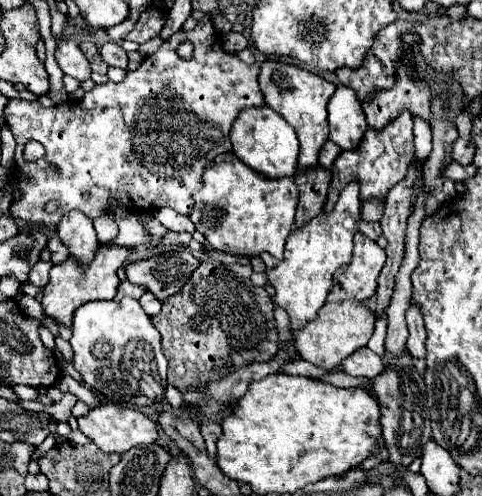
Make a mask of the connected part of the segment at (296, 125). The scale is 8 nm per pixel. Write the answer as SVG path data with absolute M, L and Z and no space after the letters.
M264 62L260 76L258 76L264 102L280 112L286 122L296 130L300 140L300 154L298 154L298 174L304 174L310 168L318 166L318 154L328 140L328 112L326 104L328 98L334 94L336 86L316 74L310 74L302 68L278 64L278 62Z

